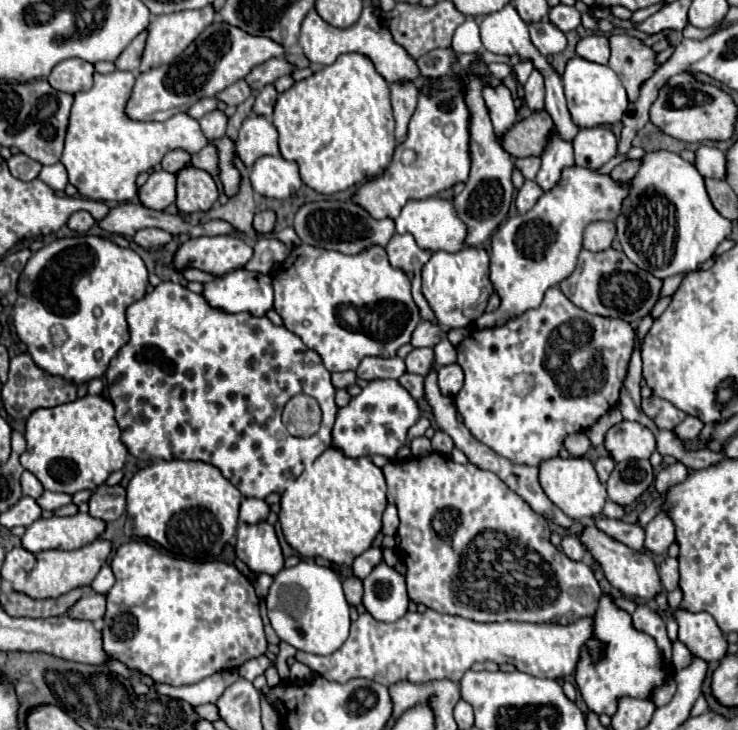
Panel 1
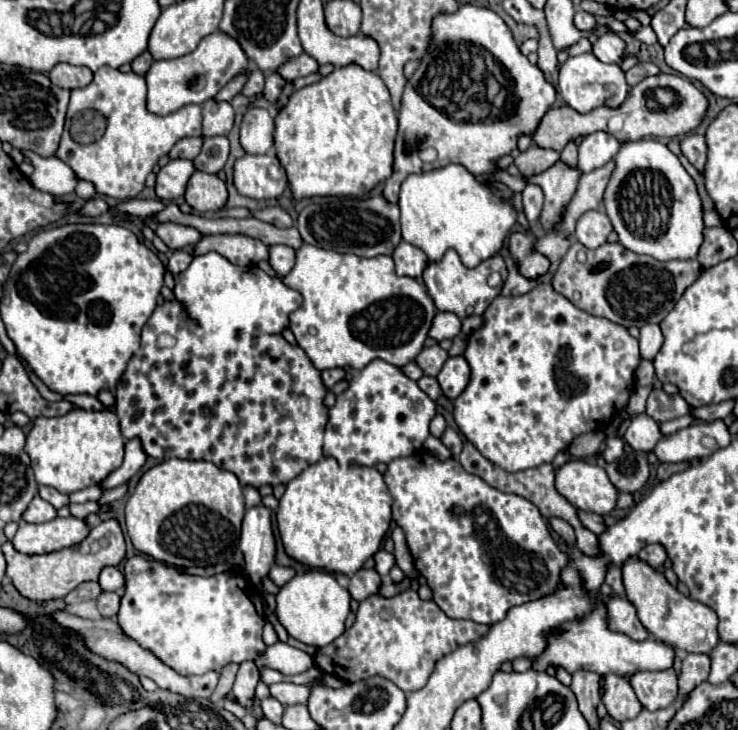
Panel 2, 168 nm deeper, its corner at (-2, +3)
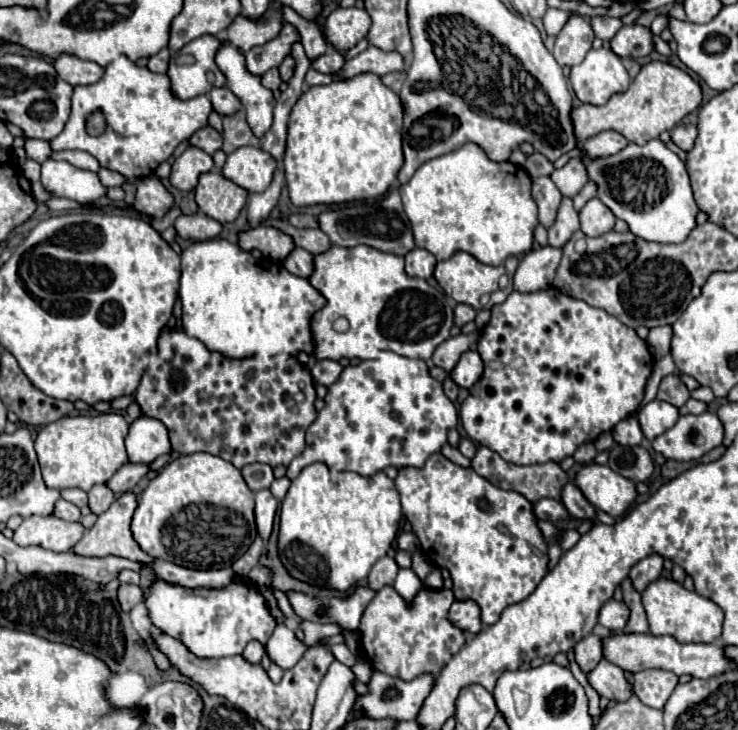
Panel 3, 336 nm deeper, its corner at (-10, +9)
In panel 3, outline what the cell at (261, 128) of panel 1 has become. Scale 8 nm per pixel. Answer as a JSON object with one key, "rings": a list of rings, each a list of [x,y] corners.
{"rings":[[[222,39],[222,43],[220,43],[220,49],[216,53],[216,65],[220,67],[220,71],[226,77],[226,87],[240,99],[240,103],[242,103],[242,107],[246,111],[246,119],[248,119],[248,125],[250,125],[252,133],[256,137],[262,137],[270,129],[270,125],[272,125],[272,111],[274,111],[274,105],[276,105],[272,91],[266,89],[266,87],[262,87],[260,77],[252,75],[246,69],[244,53],[240,49],[236,49],[228,39]]]}

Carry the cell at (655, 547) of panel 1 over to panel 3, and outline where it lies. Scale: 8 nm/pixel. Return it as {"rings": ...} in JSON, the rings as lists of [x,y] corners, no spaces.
{"rings":[[[654,553],[654,555],[638,561],[638,563],[630,569],[628,577],[630,577],[630,581],[632,581],[632,587],[634,587],[638,593],[642,593],[650,583],[654,583],[654,581],[660,577],[662,561],[664,561],[664,559]]]}

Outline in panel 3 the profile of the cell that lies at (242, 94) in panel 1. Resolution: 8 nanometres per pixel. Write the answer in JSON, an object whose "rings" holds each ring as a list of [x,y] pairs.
{"rings":[[[270,69],[270,71],[266,71],[266,73],[262,75],[262,85],[268,87],[268,89],[272,89],[272,91],[276,91],[276,89],[282,85],[282,79],[280,79],[278,69]]]}

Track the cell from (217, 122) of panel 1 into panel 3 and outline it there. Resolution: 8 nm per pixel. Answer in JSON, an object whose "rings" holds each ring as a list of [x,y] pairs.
{"rings":[[[214,87],[214,89],[210,91],[210,101],[212,101],[214,111],[218,111],[220,115],[236,113],[236,111],[242,107],[240,99],[238,99],[228,87]]]}

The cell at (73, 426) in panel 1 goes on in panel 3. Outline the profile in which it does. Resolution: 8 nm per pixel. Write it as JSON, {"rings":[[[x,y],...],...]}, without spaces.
{"rings":[[[118,413],[62,417],[42,427],[34,441],[34,449],[38,453],[38,463],[46,487],[50,489],[78,487],[82,491],[90,491],[94,485],[106,483],[128,461],[124,449],[126,433],[128,421]]]}

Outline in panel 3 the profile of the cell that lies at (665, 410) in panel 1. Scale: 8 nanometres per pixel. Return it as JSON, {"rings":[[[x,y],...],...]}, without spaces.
{"rings":[[[666,375],[658,387],[658,399],[668,401],[676,407],[682,407],[690,397],[690,391],[686,389],[686,385],[682,383],[680,375]]]}

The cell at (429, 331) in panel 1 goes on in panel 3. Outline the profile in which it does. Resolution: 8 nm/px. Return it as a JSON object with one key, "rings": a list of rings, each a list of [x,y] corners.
{"rings":[[[456,305],[456,309],[454,309],[454,323],[458,327],[466,325],[468,321],[474,321],[474,317],[476,317],[476,309],[474,307],[470,307],[470,305]]]}

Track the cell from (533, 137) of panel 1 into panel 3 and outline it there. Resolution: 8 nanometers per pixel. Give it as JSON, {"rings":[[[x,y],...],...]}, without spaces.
{"rings":[[[652,61],[640,69],[636,79],[632,81],[630,89],[626,93],[612,95],[606,105],[580,105],[572,111],[572,121],[576,129],[578,143],[584,143],[586,139],[602,133],[602,131],[618,131],[622,133],[630,143],[644,145],[650,139],[656,139],[662,131],[670,131],[678,121],[682,121],[688,113],[692,113],[702,101],[702,89],[700,85],[682,69]]]}

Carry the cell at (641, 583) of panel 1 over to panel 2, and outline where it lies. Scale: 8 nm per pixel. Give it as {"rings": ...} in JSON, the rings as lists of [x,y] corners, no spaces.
{"rings":[[[626,559],[622,563],[622,583],[626,589],[626,597],[634,603],[638,617],[642,625],[660,641],[670,643],[672,647],[686,651],[686,653],[712,653],[718,645],[718,617],[716,613],[706,607],[704,603],[698,603],[686,595],[682,595],[676,587],[672,587],[666,577],[650,567],[648,563],[642,563],[642,559]]]}

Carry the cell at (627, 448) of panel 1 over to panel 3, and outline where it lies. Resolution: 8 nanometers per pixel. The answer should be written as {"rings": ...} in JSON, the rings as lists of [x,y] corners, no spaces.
{"rings":[[[650,401],[644,405],[644,409],[638,413],[638,421],[642,427],[642,433],[646,439],[656,439],[664,431],[668,431],[678,421],[678,409],[666,401]]]}

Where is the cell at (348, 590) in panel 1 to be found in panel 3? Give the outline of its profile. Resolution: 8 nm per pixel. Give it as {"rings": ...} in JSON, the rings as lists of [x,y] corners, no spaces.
{"rings":[[[382,557],[382,559],[372,567],[372,571],[370,571],[370,575],[368,575],[368,585],[370,585],[374,591],[378,591],[378,589],[382,589],[382,587],[386,587],[386,585],[392,585],[396,573],[398,573],[396,561],[394,561],[392,557]]]}

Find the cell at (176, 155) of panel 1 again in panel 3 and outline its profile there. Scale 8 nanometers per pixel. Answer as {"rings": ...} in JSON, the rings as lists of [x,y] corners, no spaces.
{"rings":[[[206,125],[202,129],[198,129],[192,137],[190,137],[190,145],[204,149],[206,153],[214,153],[222,147],[222,133],[218,133],[214,127]]]}

